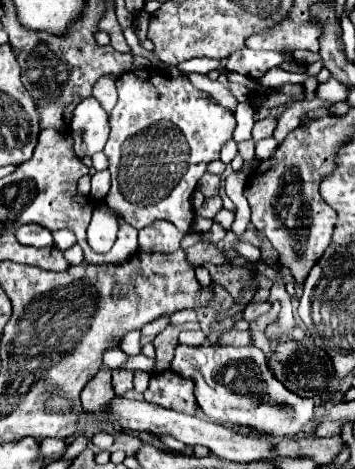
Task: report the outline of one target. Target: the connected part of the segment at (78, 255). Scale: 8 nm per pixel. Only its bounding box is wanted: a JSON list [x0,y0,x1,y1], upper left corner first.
[63,244,84,265]

